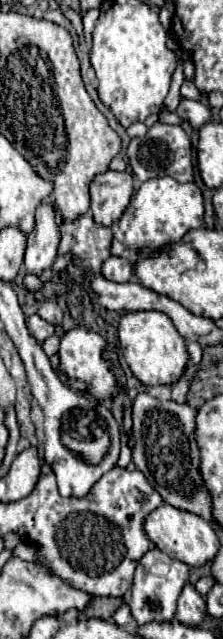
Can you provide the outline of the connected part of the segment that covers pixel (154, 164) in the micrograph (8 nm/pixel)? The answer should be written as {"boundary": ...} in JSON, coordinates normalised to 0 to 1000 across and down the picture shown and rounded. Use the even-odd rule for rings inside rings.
{"boundary":[[[691,192],[664,208],[637,214],[601,214],[574,227],[574,249],[583,261],[610,274],[619,283],[664,283],[691,277],[780,277],[807,286],[861,283],[861,243],[852,243],[852,218],[825,208],[816,199],[798,196],[735,196],[735,192]]]}

